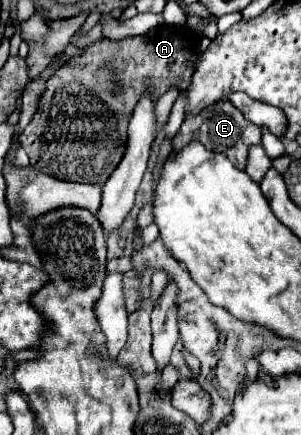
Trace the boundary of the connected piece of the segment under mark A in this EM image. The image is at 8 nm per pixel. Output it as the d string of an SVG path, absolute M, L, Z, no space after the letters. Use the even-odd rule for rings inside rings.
M161 25L139 37L127 37L123 41L99 39L89 45L79 57L73 57L55 75L51 75L47 81L47 91L41 97L39 111L19 133L19 143L29 155L29 165L55 179L103 185L115 171L115 165L119 165L123 159L123 145L127 145L127 125L139 97L151 89L151 97L157 101L169 89L187 89L197 59L197 45L199 35L191 29L185 31L183 25Z

